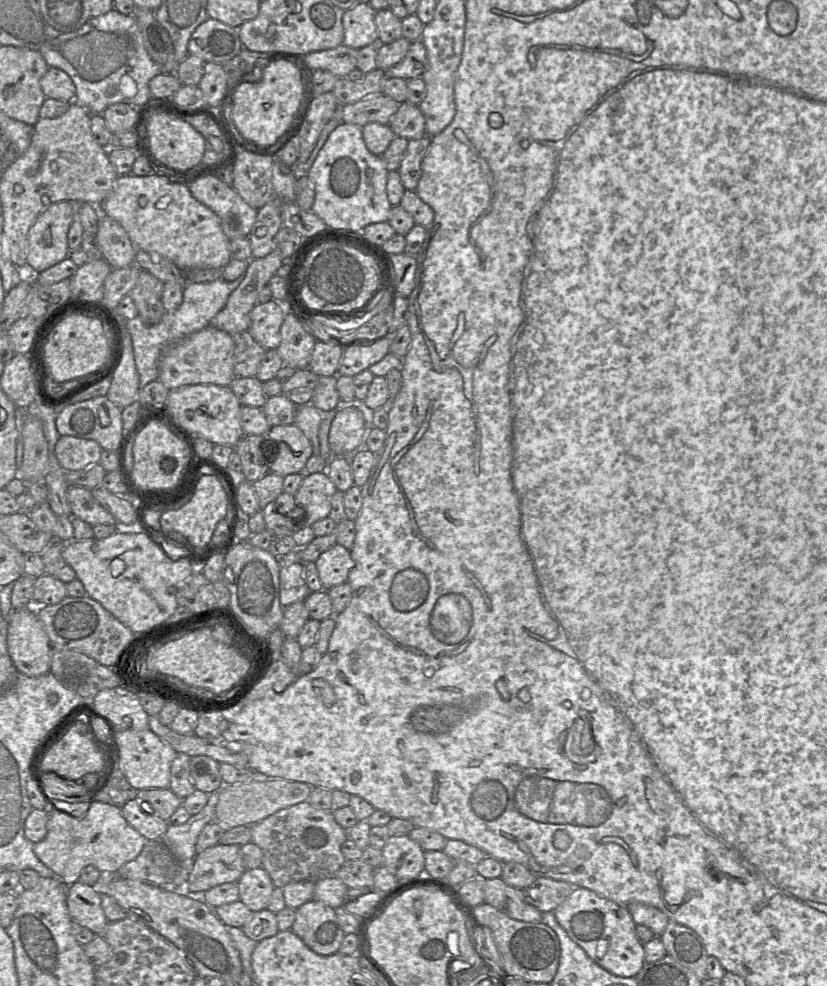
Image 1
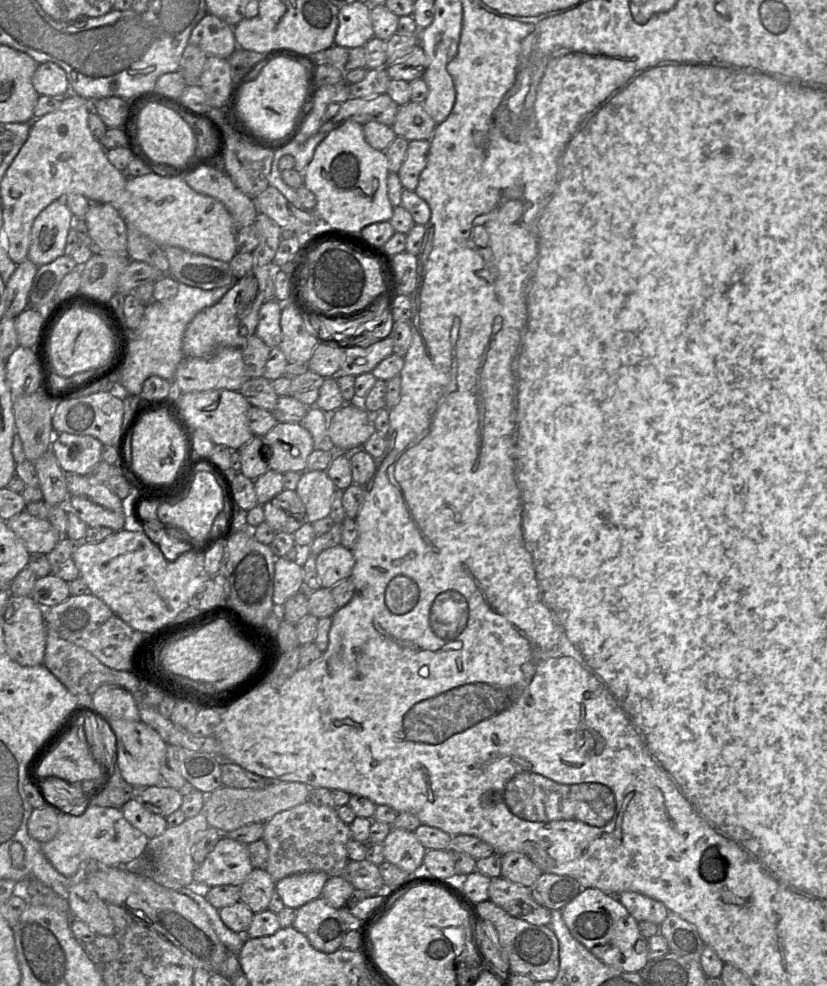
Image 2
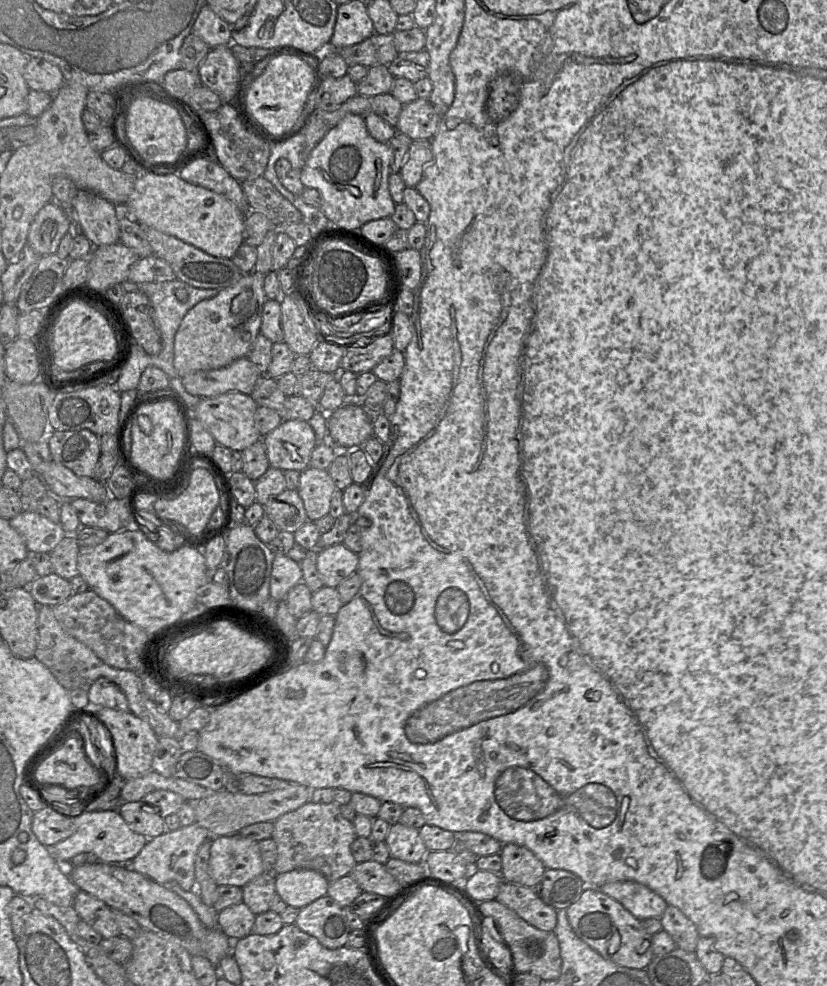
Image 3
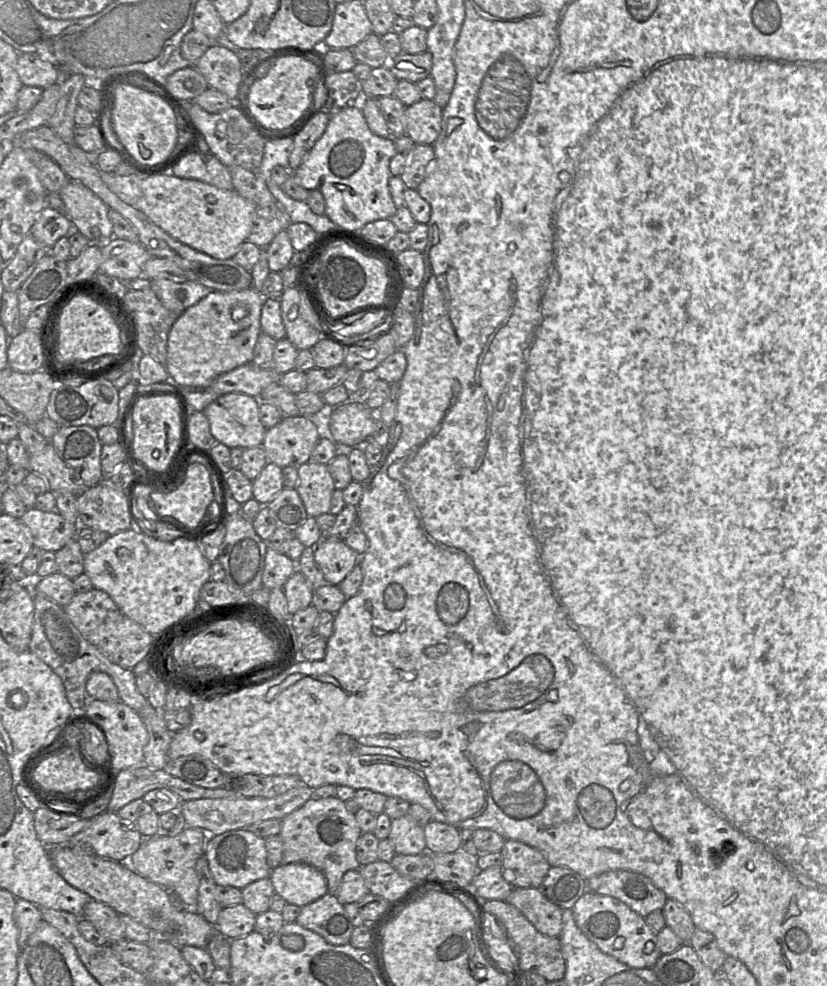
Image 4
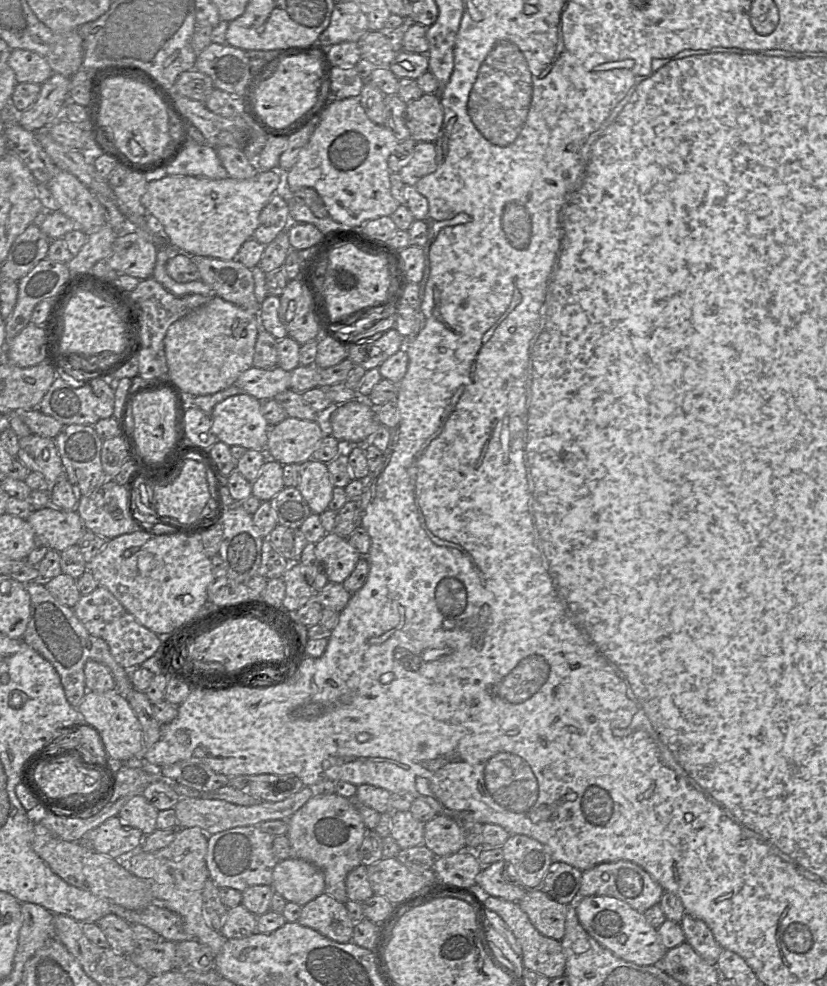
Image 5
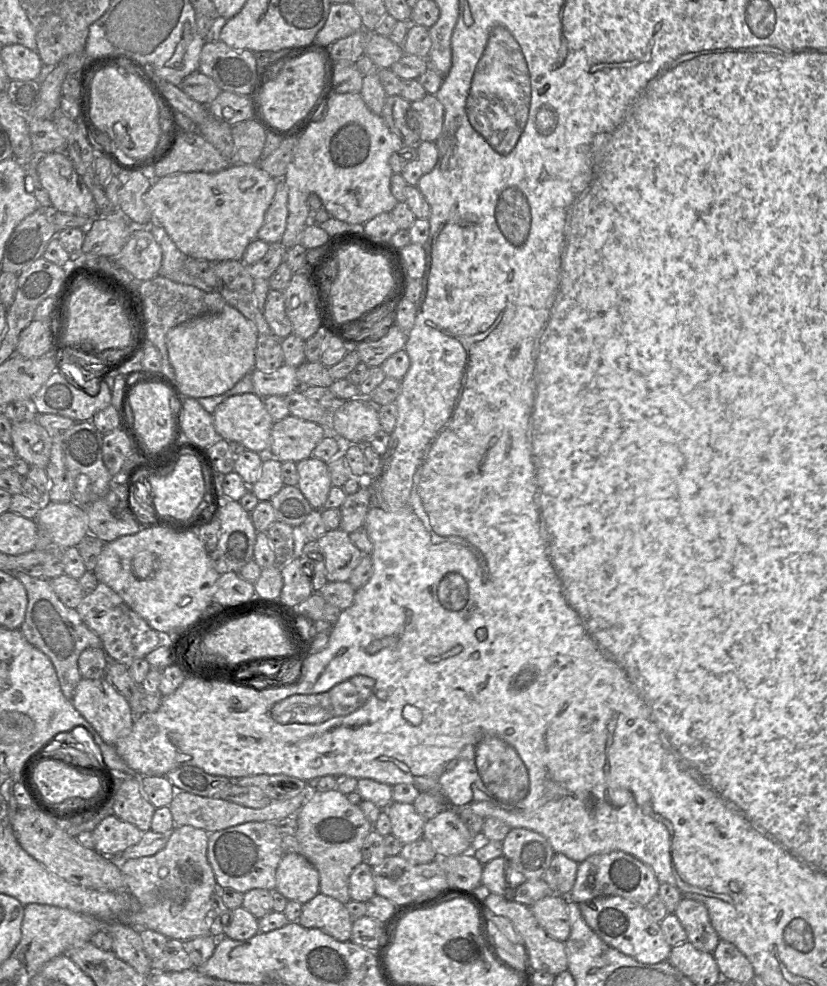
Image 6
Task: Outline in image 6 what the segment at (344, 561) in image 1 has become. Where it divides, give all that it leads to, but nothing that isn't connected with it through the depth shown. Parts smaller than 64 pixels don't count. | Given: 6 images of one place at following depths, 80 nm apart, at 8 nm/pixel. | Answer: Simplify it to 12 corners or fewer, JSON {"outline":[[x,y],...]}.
{"outline":[[341,529],[317,540],[328,582],[348,582],[363,556]]}

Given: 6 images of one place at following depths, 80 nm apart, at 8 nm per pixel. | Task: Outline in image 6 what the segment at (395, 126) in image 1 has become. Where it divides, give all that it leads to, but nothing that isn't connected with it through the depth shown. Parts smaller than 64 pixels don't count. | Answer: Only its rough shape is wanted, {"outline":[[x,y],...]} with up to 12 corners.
{"outline":[[427,93],[411,102],[420,141],[435,142],[444,122],[444,107]]}

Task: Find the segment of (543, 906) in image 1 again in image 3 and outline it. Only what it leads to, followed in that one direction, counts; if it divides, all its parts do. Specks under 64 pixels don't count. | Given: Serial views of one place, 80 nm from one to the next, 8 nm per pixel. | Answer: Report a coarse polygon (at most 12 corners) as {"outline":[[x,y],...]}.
{"outline":[[546,869],[535,889],[561,910],[586,885],[572,872]]}

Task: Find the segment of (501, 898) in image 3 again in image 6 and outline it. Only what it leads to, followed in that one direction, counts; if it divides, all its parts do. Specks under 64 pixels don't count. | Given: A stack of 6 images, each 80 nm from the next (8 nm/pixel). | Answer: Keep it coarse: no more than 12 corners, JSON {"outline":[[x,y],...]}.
{"outline":[[552,894],[530,907],[545,932],[566,942],[567,897]]}

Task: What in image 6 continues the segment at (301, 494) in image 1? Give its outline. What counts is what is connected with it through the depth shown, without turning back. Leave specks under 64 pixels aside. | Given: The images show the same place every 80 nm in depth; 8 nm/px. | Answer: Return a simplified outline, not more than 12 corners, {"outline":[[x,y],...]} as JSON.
{"outline":[[297,462],[297,487],[313,510],[324,509],[332,487],[328,463]]}

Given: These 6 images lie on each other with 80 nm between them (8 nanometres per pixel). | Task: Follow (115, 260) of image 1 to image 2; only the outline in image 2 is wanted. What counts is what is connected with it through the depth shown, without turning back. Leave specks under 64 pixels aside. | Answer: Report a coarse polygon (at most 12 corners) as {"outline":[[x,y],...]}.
{"outline":[[90,202],[95,251],[126,255],[127,224],[115,205]]}

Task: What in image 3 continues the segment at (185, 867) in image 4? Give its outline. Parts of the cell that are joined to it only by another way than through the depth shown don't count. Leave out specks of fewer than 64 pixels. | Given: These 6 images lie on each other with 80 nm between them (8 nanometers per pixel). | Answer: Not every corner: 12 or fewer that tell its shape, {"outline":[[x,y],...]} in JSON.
{"outline":[[165,831],[131,861],[158,884],[195,890],[196,855],[210,832]]}

